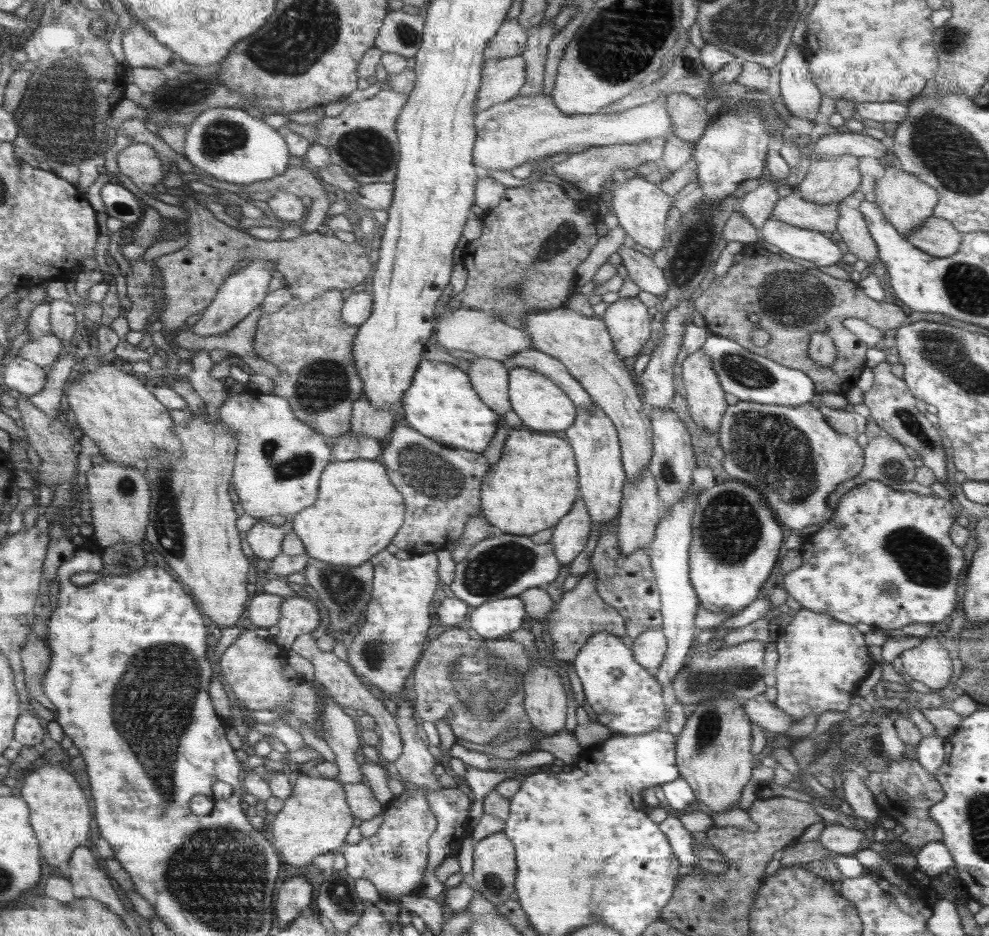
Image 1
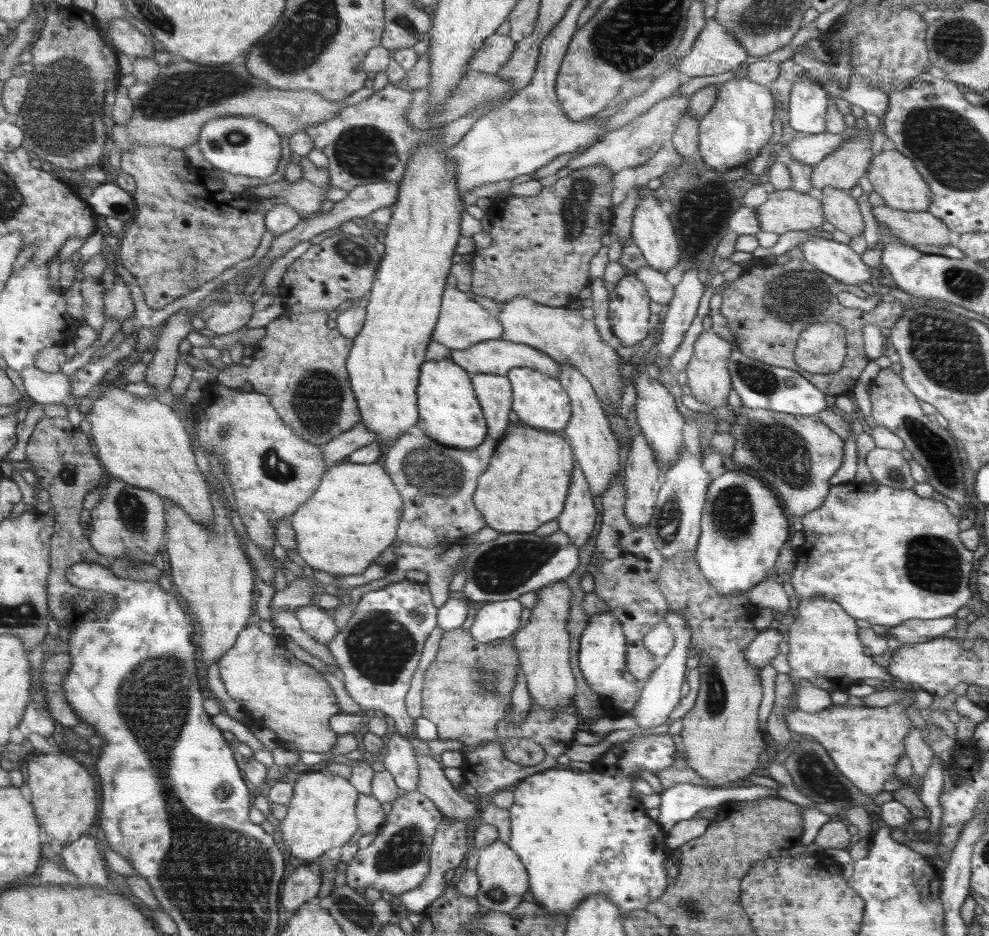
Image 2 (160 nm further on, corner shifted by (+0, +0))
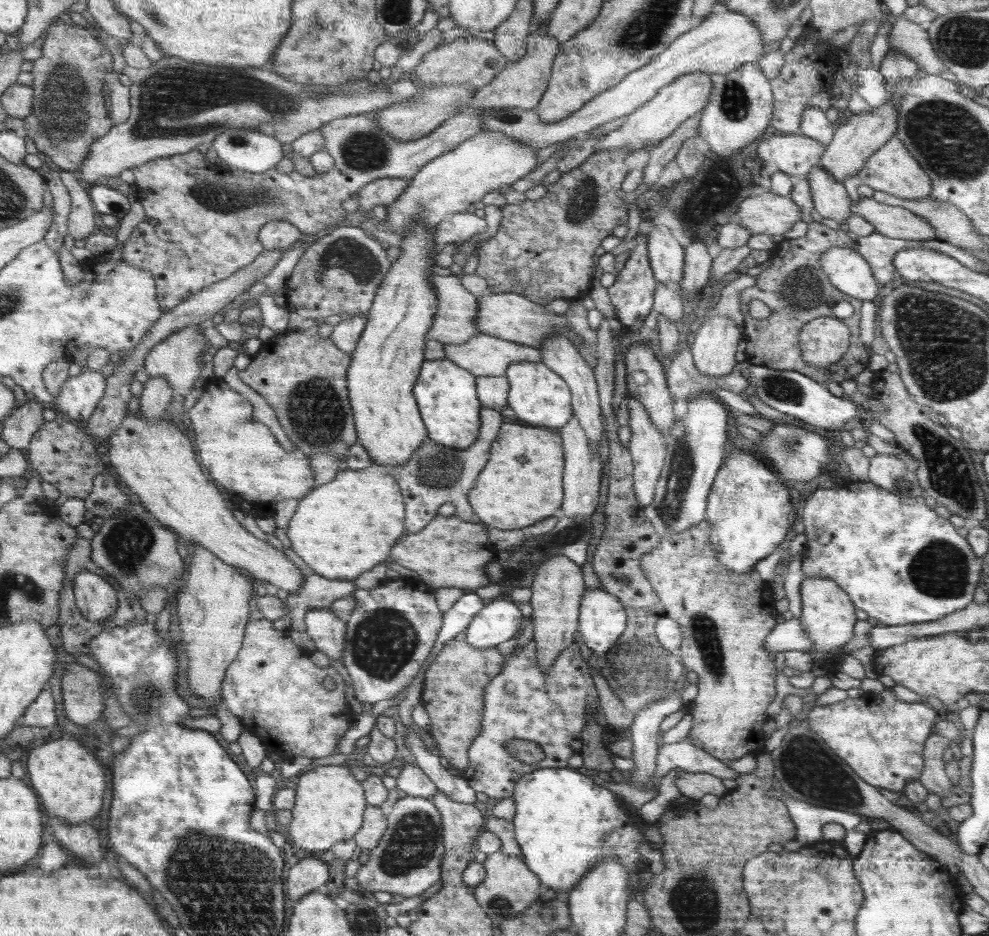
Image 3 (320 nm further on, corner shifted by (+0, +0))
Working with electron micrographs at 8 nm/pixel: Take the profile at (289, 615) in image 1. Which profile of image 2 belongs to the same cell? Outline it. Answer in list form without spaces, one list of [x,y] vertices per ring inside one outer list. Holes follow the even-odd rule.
[[[316,605],[301,606],[294,610],[302,630],[320,644],[328,644],[339,633],[331,612]]]

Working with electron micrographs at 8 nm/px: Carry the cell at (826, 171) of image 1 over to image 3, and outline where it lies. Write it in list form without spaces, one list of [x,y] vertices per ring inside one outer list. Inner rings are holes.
[[[890,98],[884,104],[872,107],[869,112],[845,118],[822,153],[820,168],[835,177],[837,181],[844,182],[843,178],[856,174],[865,165],[866,159],[894,136],[898,119],[897,106],[890,101]]]

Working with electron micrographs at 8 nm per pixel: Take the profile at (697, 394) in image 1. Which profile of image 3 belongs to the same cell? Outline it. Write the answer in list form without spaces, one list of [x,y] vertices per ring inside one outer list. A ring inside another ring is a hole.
[[[713,315],[700,322],[691,347],[694,366],[707,376],[726,376],[736,366],[738,342],[743,334],[726,315]]]

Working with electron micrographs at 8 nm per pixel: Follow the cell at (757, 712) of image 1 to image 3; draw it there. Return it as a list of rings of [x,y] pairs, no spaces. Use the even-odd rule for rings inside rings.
[[[885,689],[880,694],[864,693],[859,698],[848,698],[837,704],[808,708],[803,717],[806,726],[818,737],[822,737],[834,754],[856,771],[862,780],[876,788],[892,792],[903,792],[908,780],[919,780],[924,767],[924,758],[921,757],[922,747],[926,739],[933,734],[932,727],[939,719],[928,701],[903,702],[894,697],[891,689]]]

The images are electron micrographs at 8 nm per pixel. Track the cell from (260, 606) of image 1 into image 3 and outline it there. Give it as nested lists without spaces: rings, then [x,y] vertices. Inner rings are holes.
[[[316,573],[306,576],[303,588],[288,592],[291,628],[306,631],[303,618],[308,611],[330,608],[336,600],[353,595],[357,589],[352,581],[330,580]]]

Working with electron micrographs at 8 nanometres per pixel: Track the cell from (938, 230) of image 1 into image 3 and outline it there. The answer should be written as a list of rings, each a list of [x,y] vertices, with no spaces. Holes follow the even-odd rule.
[[[859,197],[851,208],[852,215],[862,216],[875,232],[887,238],[920,242],[936,239],[936,229],[928,221],[901,206],[876,202],[872,197]]]

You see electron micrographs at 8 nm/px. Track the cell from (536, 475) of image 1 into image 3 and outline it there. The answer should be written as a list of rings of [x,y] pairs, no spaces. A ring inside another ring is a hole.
[[[519,422],[500,427],[500,434],[492,442],[489,459],[476,478],[468,501],[484,525],[497,528],[500,533],[526,530],[561,509],[562,470],[565,470],[562,454],[563,442],[550,428]]]

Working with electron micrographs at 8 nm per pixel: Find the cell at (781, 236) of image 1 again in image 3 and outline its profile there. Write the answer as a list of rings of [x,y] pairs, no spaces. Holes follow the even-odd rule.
[[[858,242],[852,247],[834,247],[822,253],[820,266],[830,283],[852,298],[867,302],[879,298],[880,284],[874,279],[868,262],[858,254]]]

